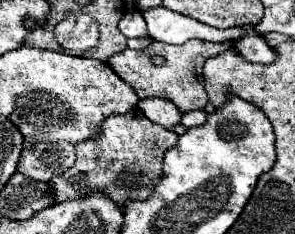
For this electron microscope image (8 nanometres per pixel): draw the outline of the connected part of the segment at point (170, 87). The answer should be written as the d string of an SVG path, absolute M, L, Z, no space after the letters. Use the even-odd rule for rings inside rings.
M153 40L141 54L137 54L137 50L125 50L119 54L113 54L109 58L109 66L127 82L135 88L139 98L149 98L149 96L159 96L159 98L167 98L171 102L175 102L175 106L185 114L191 110L203 110L205 104L209 102L207 92L205 92L205 82L203 82L203 64L229 50L229 42L205 42L205 40L189 40L185 44L173 46L173 44L165 44L165 42L157 42ZM151 56L163 56L165 64L163 66L155 66L151 64Z

